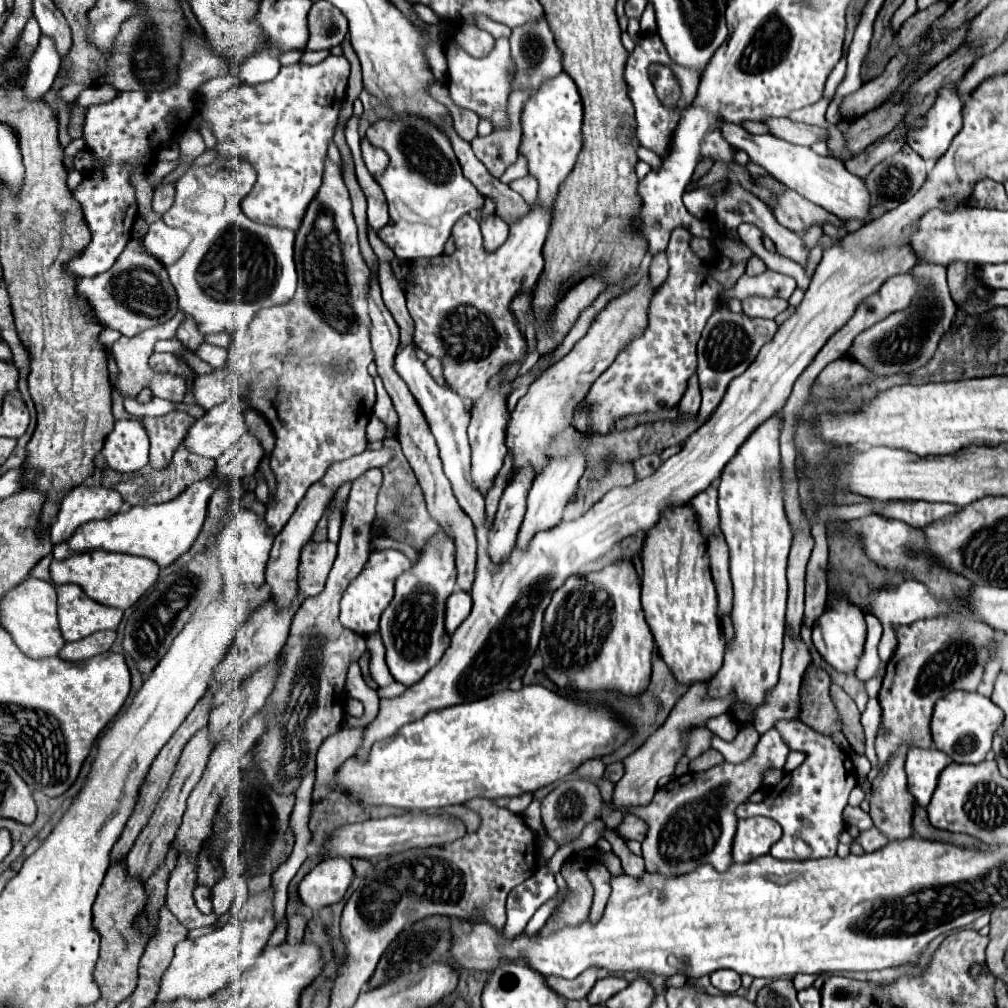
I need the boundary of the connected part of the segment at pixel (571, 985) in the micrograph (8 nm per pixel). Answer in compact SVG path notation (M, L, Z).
M589 968L589 972L583 972L581 976L577 976L577 980L561 980L557 976L547 976L547 984L567 1000L583 1000L595 986L597 976L597 968Z

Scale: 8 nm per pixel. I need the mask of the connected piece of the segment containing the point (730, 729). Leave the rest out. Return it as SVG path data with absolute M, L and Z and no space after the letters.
M721 714L721 716L715 716L711 718L707 724L705 724L713 734L717 734L721 740L735 740L735 722L733 722L733 716L729 714Z

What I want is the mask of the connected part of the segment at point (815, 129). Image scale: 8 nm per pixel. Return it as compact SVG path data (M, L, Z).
M767 118L765 124L769 126L769 132L781 140L787 140L791 144L811 146L817 140L827 138L827 132L819 126L809 126L803 122L795 122L791 118Z

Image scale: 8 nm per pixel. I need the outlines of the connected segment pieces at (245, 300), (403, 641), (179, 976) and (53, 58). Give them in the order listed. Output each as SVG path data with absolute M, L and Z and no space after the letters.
M217 158L215 162L207 166L191 166L185 170L185 176L181 176L175 182L175 202L173 206L163 214L163 222L167 226L185 230L191 240L187 252L177 260L173 266L167 268L171 282L179 296L179 308L187 314L191 314L197 322L197 328L201 334L213 334L229 330L231 342L235 338L245 338L247 324L265 306L277 306L285 304L295 292L297 286L297 272L293 262L293 240L295 232L287 228L257 224L251 218L245 216L241 210L241 200L249 194L257 178L255 168L247 162L241 162L237 158Z
M443 526L419 550L415 564L397 578L395 598L381 616L379 634L387 650L385 660L397 682L403 682L405 686L419 682L449 648L451 636L445 632L445 604L457 588L455 578L455 542L451 528Z
M269 888L261 896L249 896L245 906L235 916L231 916L231 920L225 926L213 930L211 934L179 942L175 946L175 956L169 968L163 972L155 1002L173 1002L177 998L187 1000L209 998L213 992L225 988L227 984L237 980L243 972L247 972L255 964L271 932L275 930L271 898L273 888Z
M43 34L33 54L33 60L29 62L29 72L25 78L23 90L27 100L33 100L33 102L39 100L51 88L57 72L59 72L59 54L57 54L55 42L51 36Z

